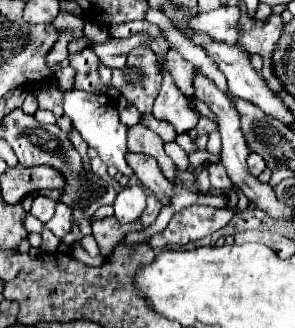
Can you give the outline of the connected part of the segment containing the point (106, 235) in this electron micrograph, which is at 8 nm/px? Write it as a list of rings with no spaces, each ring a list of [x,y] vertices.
[[[115,216],[95,220],[93,222],[93,238],[101,250],[101,256],[107,258],[115,250],[115,246],[123,240],[123,236],[133,232],[133,228],[135,228],[135,232],[141,232],[143,230],[141,220],[135,220],[131,224],[121,224]]]

